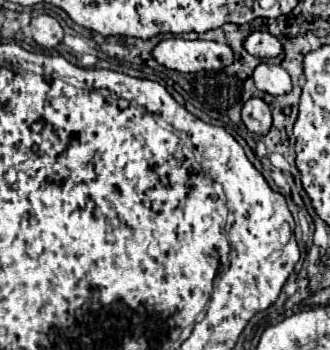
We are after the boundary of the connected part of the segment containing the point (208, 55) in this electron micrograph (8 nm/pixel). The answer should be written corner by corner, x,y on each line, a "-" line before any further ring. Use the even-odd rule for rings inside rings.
170,38
162,40
152,56
166,68
176,72
202,72
220,70
234,62
234,52
228,44
208,42
208,40
182,40

